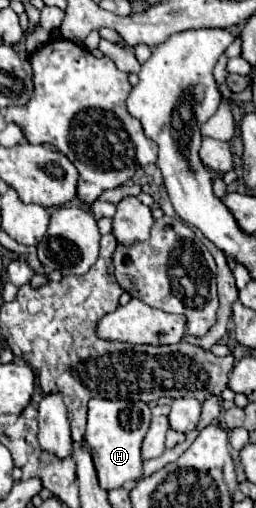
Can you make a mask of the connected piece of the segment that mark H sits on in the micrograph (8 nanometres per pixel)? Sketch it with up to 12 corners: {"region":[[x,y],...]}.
{"region":[[90,399],[86,443],[100,487],[142,475],[146,403]]}

